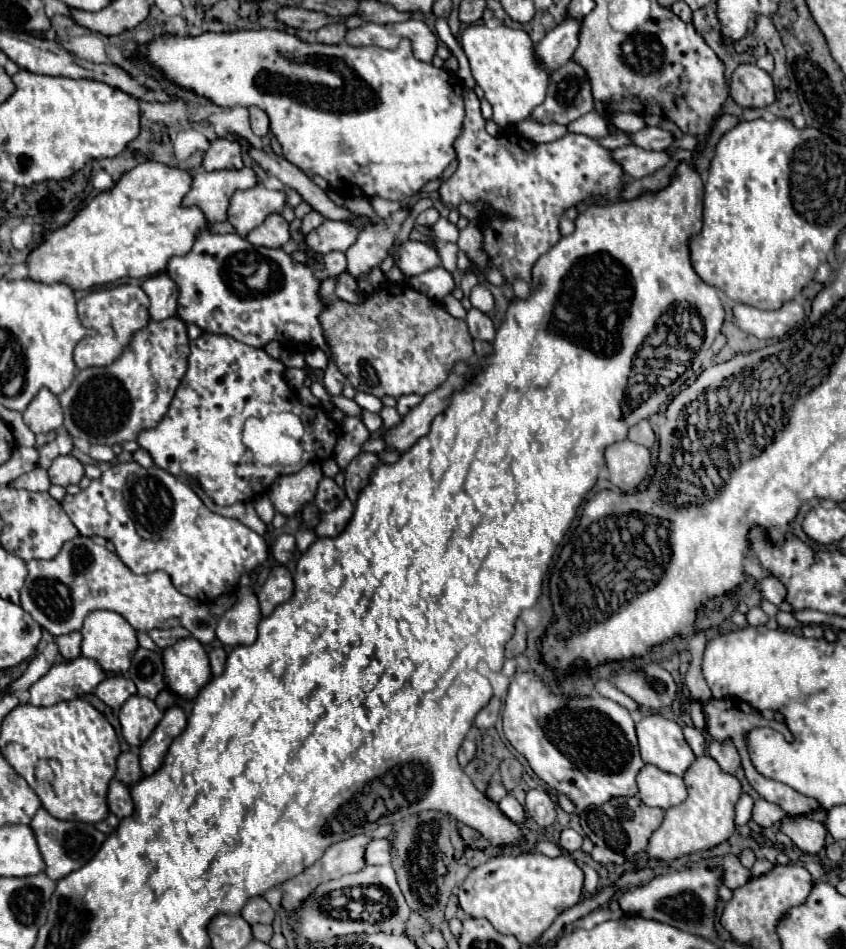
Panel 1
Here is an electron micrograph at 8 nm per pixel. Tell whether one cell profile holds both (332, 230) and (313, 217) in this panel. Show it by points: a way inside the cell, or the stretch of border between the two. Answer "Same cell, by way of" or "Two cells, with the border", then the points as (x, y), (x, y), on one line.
Two cells, with the border (304, 238), (309, 233), (311, 233), (313, 229), (319, 227), (319, 225), (321, 225), (321, 223), (323, 223), (323, 221), (325, 221), (326, 218)

